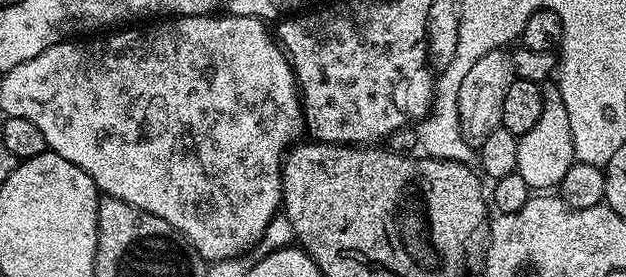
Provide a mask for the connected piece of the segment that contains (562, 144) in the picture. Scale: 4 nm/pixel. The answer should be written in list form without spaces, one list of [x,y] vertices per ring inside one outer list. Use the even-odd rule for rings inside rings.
[[[550,81],[542,87],[544,97],[544,113],[536,120],[536,126],[528,129],[528,133],[518,136],[516,149],[517,172],[535,192],[546,193],[557,188],[564,181],[564,173],[576,160],[572,145],[572,125],[568,125],[568,109],[564,105],[564,97],[560,93],[557,82]]]

